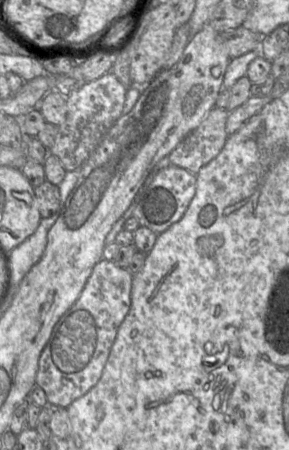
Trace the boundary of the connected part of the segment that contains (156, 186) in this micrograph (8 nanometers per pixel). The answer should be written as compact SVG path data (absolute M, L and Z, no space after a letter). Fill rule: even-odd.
M169 165L158 171L149 185L140 188L134 198L133 216L140 226L145 226L159 235L183 217L195 193L196 175L186 169Z

